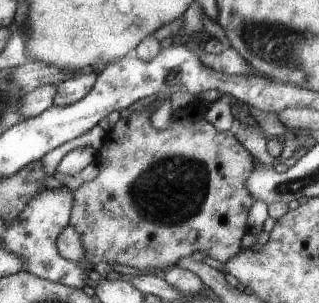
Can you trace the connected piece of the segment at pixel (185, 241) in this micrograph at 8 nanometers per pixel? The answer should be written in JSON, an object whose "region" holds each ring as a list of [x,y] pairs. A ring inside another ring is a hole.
{"region":[[[196,98],[173,112],[171,125],[166,130],[153,127],[150,115],[156,107],[146,107],[131,117],[121,117],[107,132],[102,147],[96,150],[99,174],[73,192],[70,217],[70,224],[80,234],[86,258],[92,265],[107,262],[138,270],[164,270],[193,252],[205,252],[223,263],[240,252],[242,237],[248,234],[248,213],[254,204],[247,179],[253,174],[256,158],[230,131],[219,132],[206,120],[207,106],[204,100]]]}

